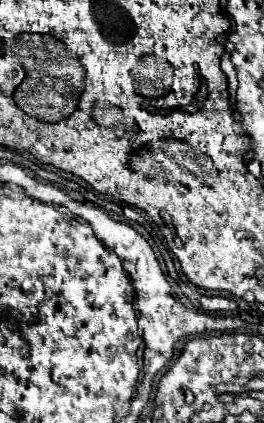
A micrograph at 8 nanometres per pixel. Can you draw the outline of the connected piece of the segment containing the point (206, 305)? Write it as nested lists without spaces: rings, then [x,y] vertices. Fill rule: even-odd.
[[[198,295],[196,305],[204,311],[234,311],[236,301],[220,297],[220,295]]]

